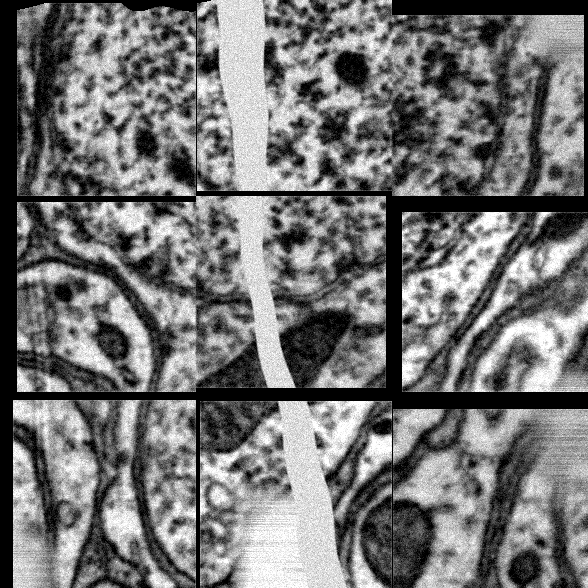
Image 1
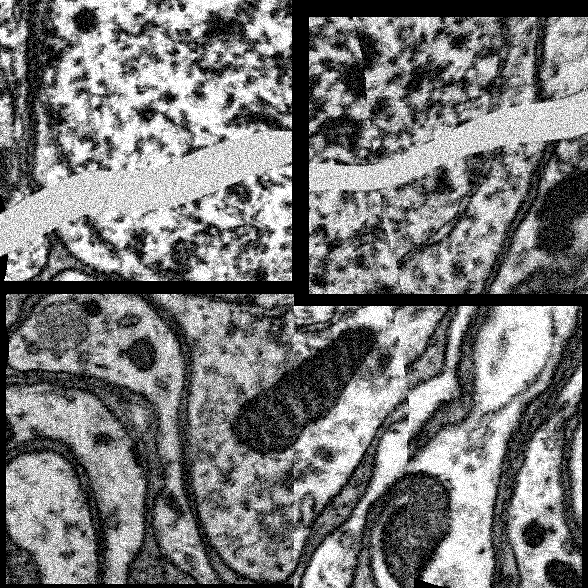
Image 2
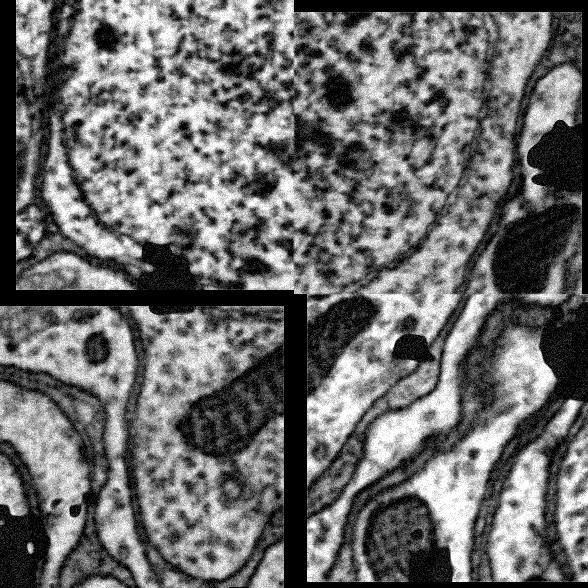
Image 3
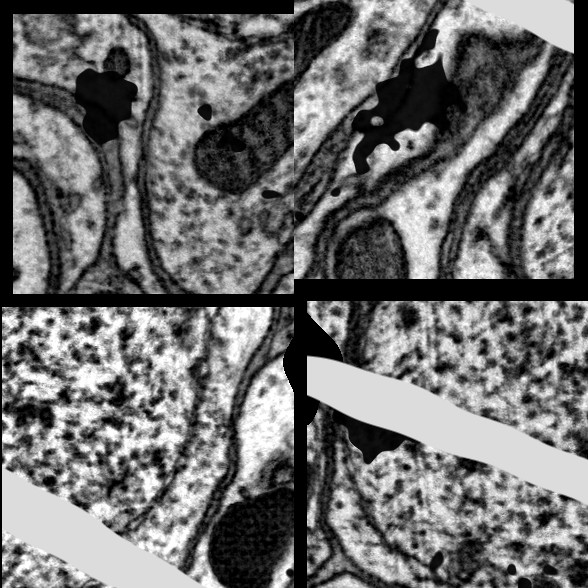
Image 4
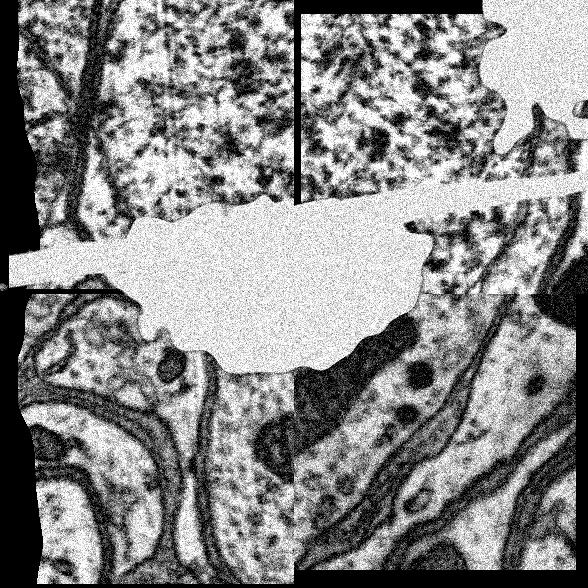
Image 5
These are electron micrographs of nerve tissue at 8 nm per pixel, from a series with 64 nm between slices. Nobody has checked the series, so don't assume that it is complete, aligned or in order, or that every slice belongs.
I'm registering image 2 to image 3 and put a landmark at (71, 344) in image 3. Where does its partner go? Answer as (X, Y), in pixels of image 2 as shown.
(116, 351)

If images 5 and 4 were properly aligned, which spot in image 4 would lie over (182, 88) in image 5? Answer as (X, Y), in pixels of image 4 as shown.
(447, 361)

